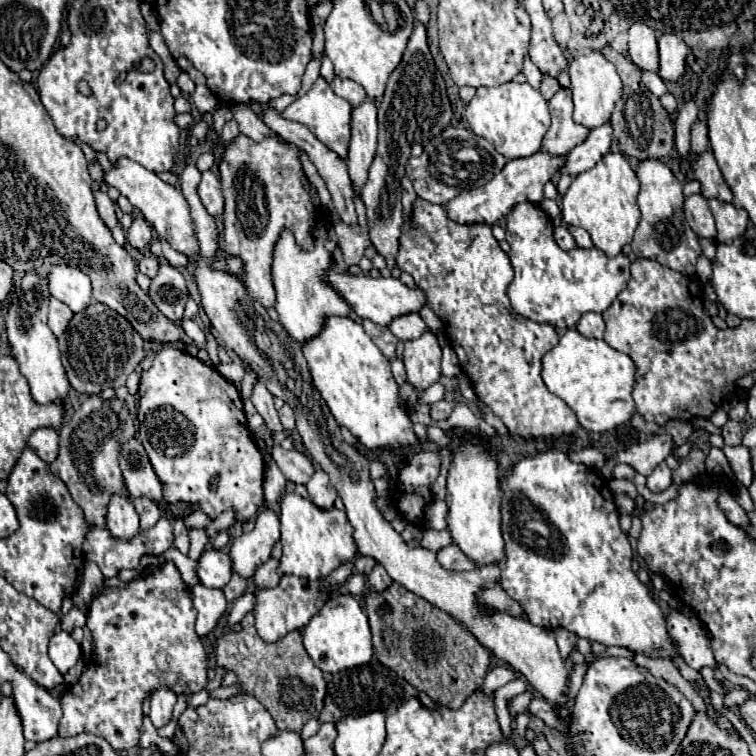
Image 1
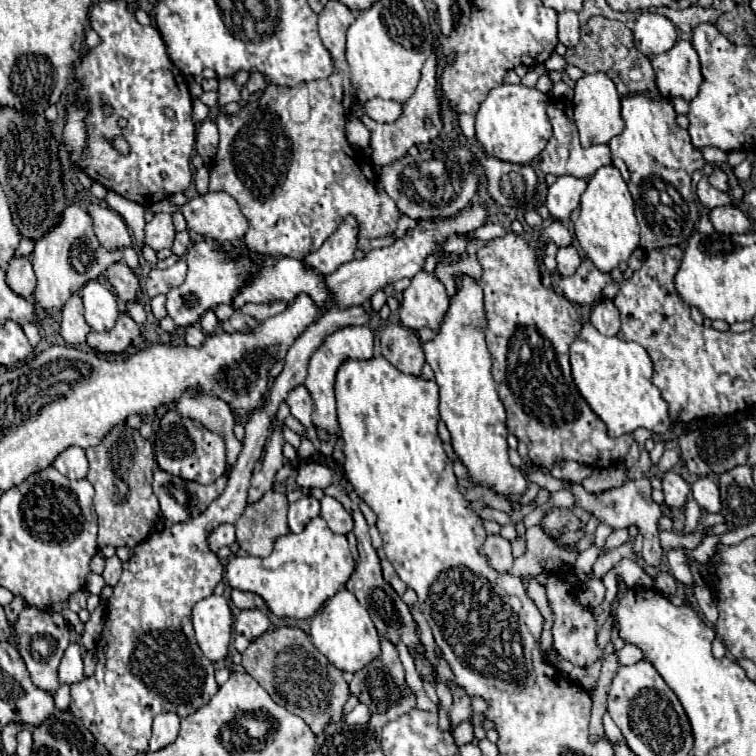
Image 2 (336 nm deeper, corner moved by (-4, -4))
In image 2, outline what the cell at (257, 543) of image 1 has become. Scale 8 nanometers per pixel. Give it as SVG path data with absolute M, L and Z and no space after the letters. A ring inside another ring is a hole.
M303 497L289 505L289 529L301 533L305 525L319 515L319 501L315 497Z

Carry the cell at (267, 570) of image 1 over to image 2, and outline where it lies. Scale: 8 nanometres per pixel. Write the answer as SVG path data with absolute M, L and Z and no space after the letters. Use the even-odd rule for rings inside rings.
M239 589L231 591L231 601L237 609L265 609L265 601L255 593L245 593Z

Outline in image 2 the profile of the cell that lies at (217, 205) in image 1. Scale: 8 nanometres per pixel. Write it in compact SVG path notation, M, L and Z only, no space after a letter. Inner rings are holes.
M227 193L197 195L181 207L181 213L189 229L219 243L243 239L249 227L237 201Z

